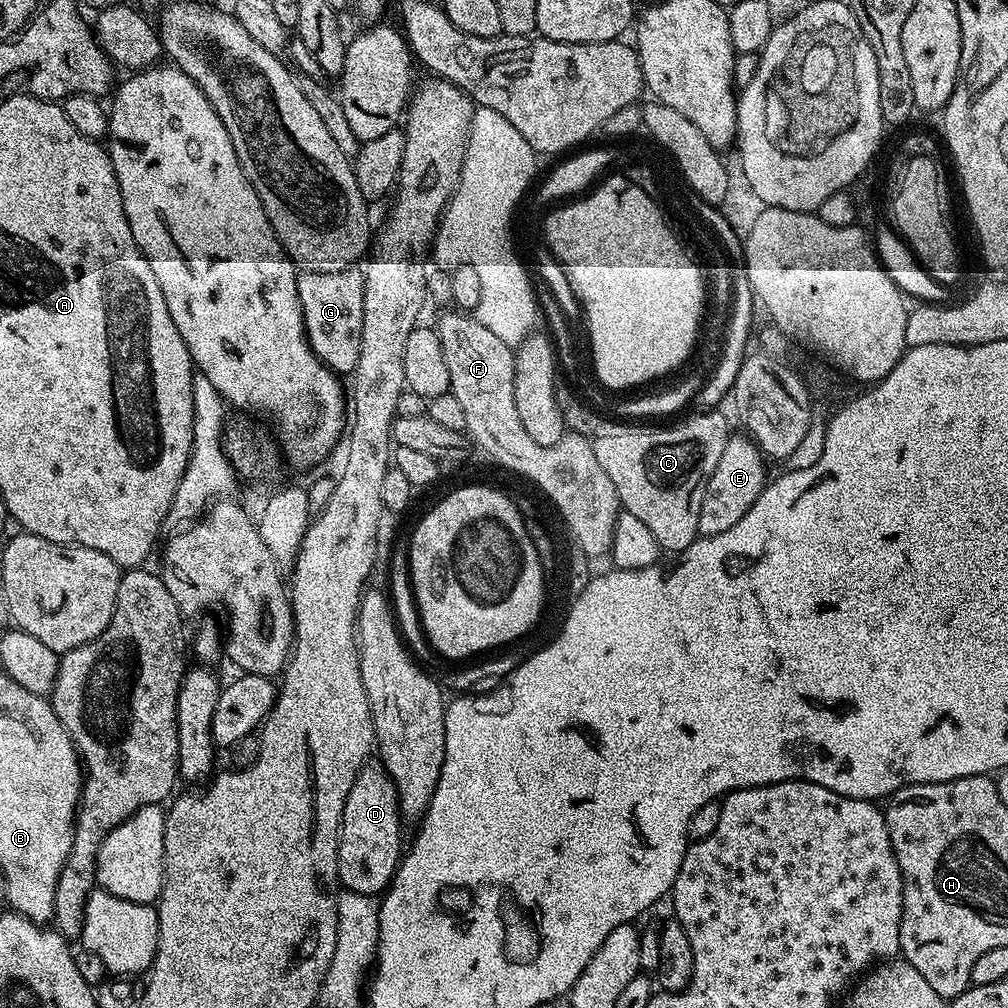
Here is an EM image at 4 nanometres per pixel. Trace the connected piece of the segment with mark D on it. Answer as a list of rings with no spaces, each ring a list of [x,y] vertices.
[[[369,759],[354,778],[354,786],[350,786],[350,794],[346,798],[344,807],[344,822],[340,837],[340,853],[338,854],[338,866],[340,867],[340,882],[347,891],[376,896],[383,893],[392,883],[392,876],[400,867],[402,859],[402,844],[400,848],[400,803],[398,802],[398,790],[379,759]]]

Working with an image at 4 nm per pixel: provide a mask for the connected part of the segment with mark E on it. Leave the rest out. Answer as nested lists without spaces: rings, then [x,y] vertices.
[[[729,435],[726,450],[722,450],[722,458],[718,458],[718,466],[714,466],[714,474],[710,474],[710,482],[706,482],[706,494],[702,498],[702,510],[698,518],[700,536],[722,534],[722,530],[730,530],[734,522],[742,522],[742,514],[758,502],[770,475],[764,469],[766,457],[757,448],[756,443],[747,435]]]

